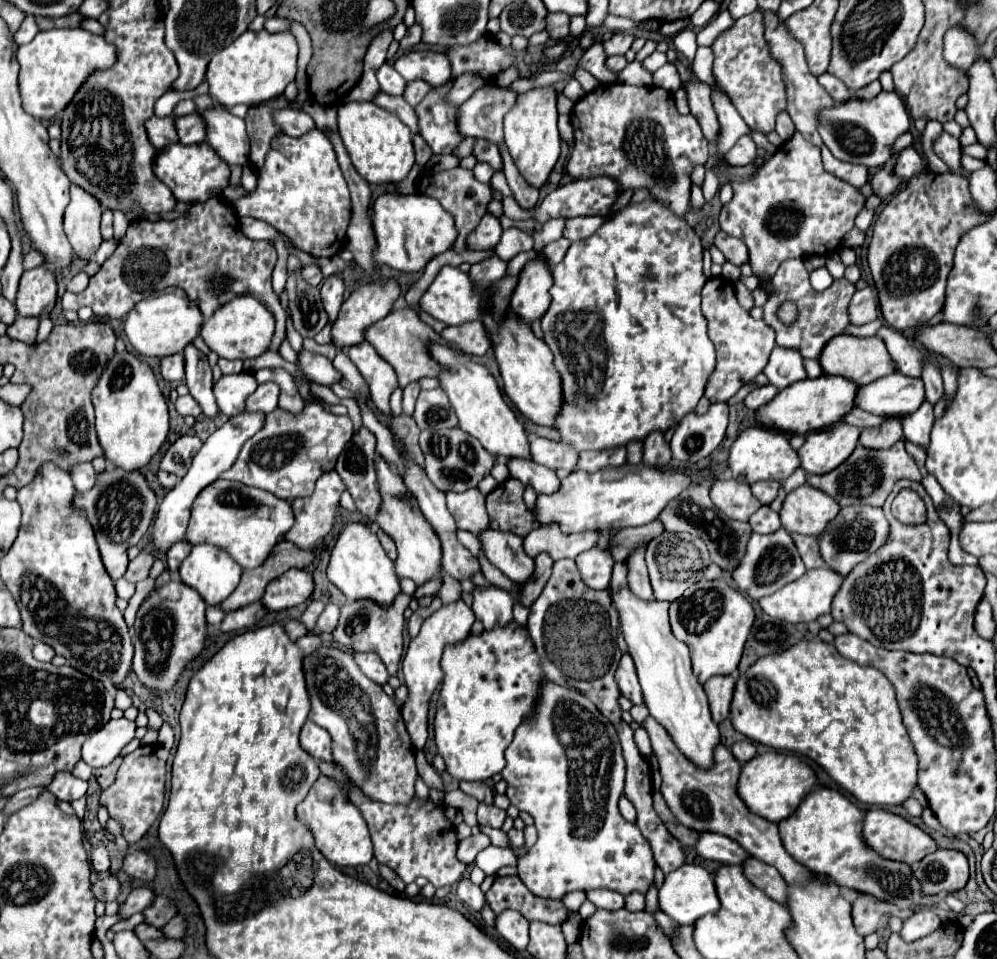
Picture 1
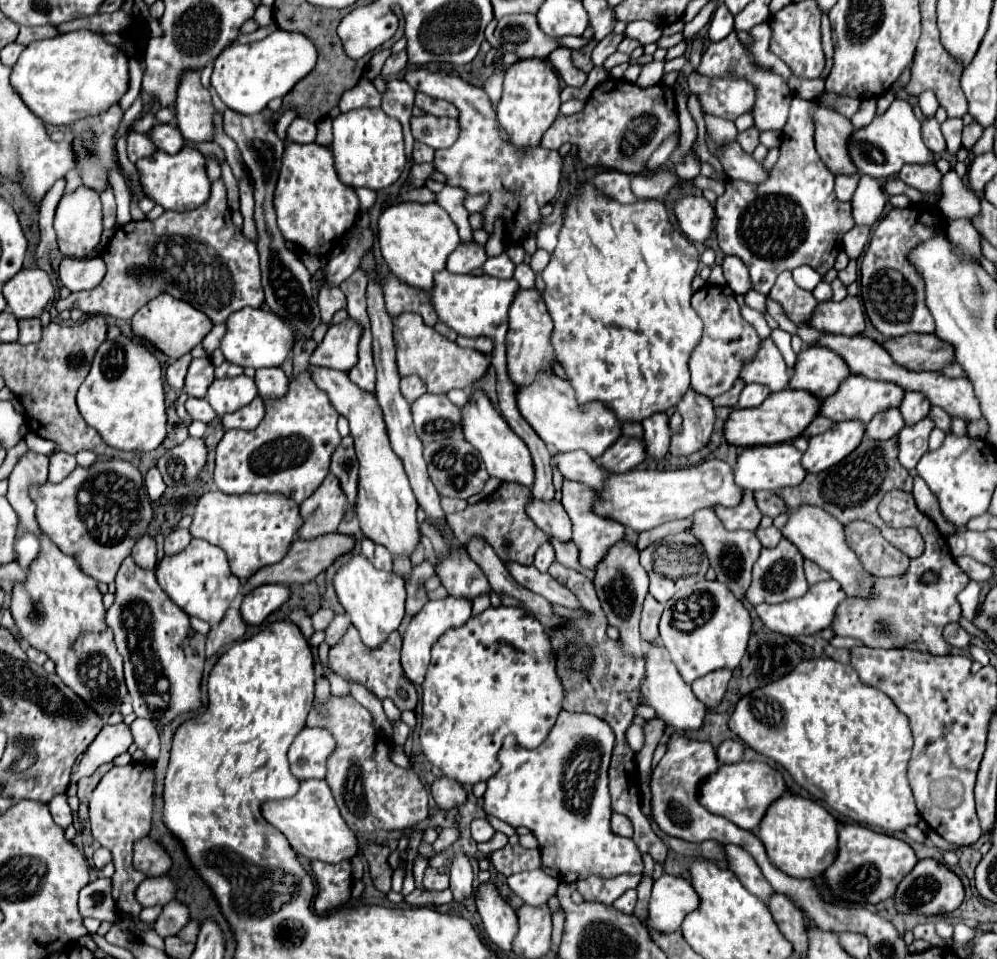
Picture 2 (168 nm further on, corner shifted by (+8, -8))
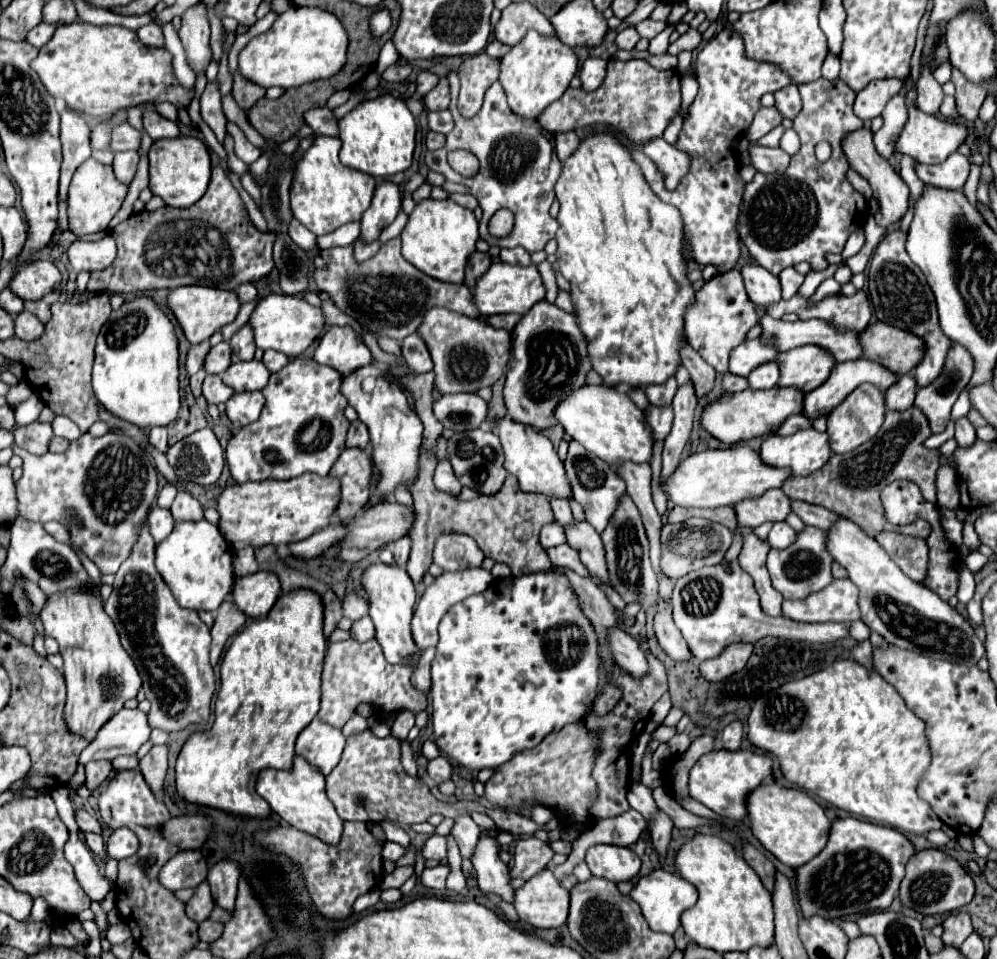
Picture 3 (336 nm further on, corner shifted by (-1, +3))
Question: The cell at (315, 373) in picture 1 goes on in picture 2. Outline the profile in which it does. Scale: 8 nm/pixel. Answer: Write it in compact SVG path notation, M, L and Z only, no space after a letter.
M309 367L313 381L323 389L337 409L349 421L351 437L355 439L355 451L359 459L359 493L357 493L357 519L361 523L361 531L373 543L387 547L393 555L413 553L419 543L419 527L417 527L417 505L415 495L411 493L407 473L403 469L401 459L393 453L387 437L387 427L383 421L383 411L377 403L375 393L359 389L351 383L347 373L339 373L337 369L315 369Z

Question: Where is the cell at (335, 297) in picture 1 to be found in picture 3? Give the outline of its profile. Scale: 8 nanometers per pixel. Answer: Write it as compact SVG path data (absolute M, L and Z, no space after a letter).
M378 184L372 204L360 220L360 238L364 244L378 240L380 232L394 222L400 212L400 190L396 184Z

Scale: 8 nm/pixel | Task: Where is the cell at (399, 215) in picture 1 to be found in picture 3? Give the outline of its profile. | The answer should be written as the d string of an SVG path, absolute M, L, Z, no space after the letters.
M424 198L416 204L408 222L400 234L402 238L402 256L416 266L420 272L442 280L442 282L462 282L464 266L470 252L476 248L478 240L478 222L472 210L456 204L454 200L434 200Z

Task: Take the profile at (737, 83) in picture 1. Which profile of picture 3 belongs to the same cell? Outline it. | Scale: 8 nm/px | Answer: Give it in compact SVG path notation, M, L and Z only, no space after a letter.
M786 86L786 88L778 90L774 94L774 98L776 98L776 108L784 118L792 118L794 120L798 116L802 102L800 102L800 94L798 94L796 86Z

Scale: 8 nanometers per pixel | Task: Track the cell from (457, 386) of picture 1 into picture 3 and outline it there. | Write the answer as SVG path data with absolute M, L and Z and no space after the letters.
M494 418L494 426L504 450L504 468L518 478L520 488L524 492L542 492L542 494L560 496L560 498L568 498L572 494L570 484L566 480L564 464L554 452L552 442L542 432L536 432L532 426L520 424L512 418Z

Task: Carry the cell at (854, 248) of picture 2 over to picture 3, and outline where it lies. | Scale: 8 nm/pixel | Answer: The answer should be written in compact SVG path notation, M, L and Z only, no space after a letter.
M860 128L860 130L854 130L852 134L846 134L842 138L842 150L844 150L844 156L848 158L848 164L852 170L856 170L862 178L866 178L872 186L872 194L874 198L878 200L878 212L874 214L874 220L878 226L890 226L894 222L898 222L906 208L908 208L908 186L902 182L902 178L894 172L894 168L878 156L876 148L874 148L874 142L872 142L872 132L866 130L866 128Z

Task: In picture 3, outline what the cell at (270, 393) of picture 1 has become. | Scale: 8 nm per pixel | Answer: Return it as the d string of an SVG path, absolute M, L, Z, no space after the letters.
M242 392L234 394L226 402L226 414L232 422L240 422L242 426L252 424L260 418L264 410L264 394L262 392Z

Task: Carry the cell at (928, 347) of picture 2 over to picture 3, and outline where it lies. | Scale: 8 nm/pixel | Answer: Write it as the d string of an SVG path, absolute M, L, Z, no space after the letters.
M884 322L868 326L860 340L864 358L880 362L900 376L914 370L920 364L920 358L924 358L924 344L918 336Z

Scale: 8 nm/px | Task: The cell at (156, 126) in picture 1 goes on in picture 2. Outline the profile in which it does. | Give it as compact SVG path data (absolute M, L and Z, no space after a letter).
M143 133L127 135L127 155L129 155L131 163L135 163L143 157L149 157L153 151L155 151L155 145L151 145L151 141L147 141L147 135L143 135Z

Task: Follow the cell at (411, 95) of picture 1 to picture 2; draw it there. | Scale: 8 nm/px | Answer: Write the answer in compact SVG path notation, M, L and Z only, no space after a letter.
M417 93L415 105L421 111L425 111L427 115L435 115L435 117L457 117L457 113L459 113L451 103L441 101L441 99L433 99L433 97L425 95L425 93Z

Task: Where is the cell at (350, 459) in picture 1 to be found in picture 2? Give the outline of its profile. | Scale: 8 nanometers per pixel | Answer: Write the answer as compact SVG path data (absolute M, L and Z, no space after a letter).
M343 437L339 447L335 449L333 457L331 457L331 473L339 477L341 487L347 495L347 499L353 503L355 501L355 493L357 493L357 469L359 463L355 461L355 449L353 449L353 437Z

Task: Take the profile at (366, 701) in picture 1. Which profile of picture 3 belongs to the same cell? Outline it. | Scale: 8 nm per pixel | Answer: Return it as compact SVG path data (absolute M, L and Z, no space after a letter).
M372 730L348 736L340 764L326 776L326 792L342 820L420 824L432 814L456 818L456 800L438 800L426 782L410 776L400 764L400 742L394 736L378 738Z

